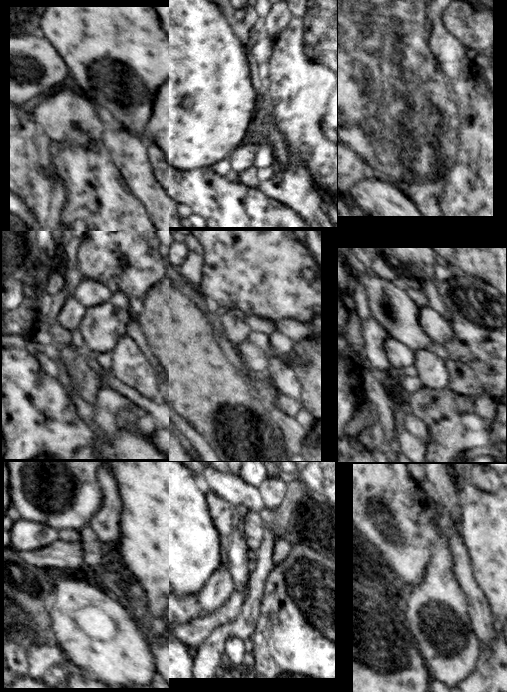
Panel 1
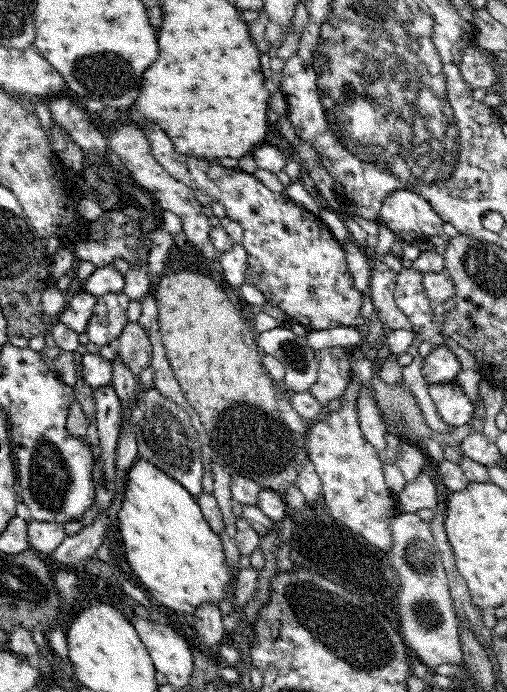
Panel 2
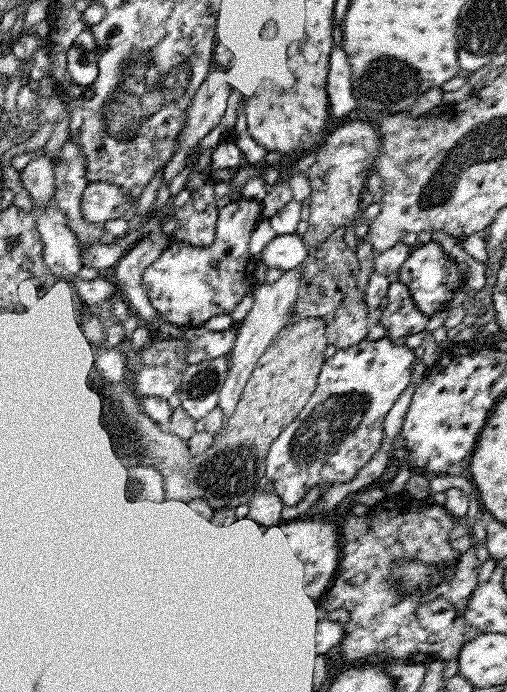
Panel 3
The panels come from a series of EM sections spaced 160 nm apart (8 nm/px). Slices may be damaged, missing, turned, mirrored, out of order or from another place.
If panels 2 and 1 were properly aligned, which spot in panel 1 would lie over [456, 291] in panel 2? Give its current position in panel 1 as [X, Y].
[454, 322]

